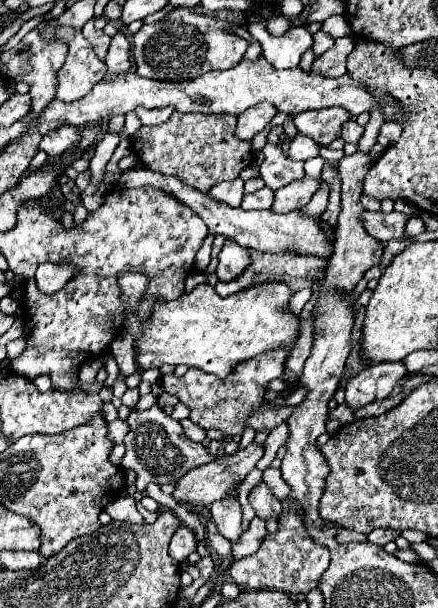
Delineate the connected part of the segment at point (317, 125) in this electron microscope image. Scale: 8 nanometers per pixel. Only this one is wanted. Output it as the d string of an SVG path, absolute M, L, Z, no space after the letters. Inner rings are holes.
M332 106L324 110L300 112L294 116L294 124L300 134L314 138L316 144L328 146L332 140L340 138L342 124L350 120L350 112L342 106Z

